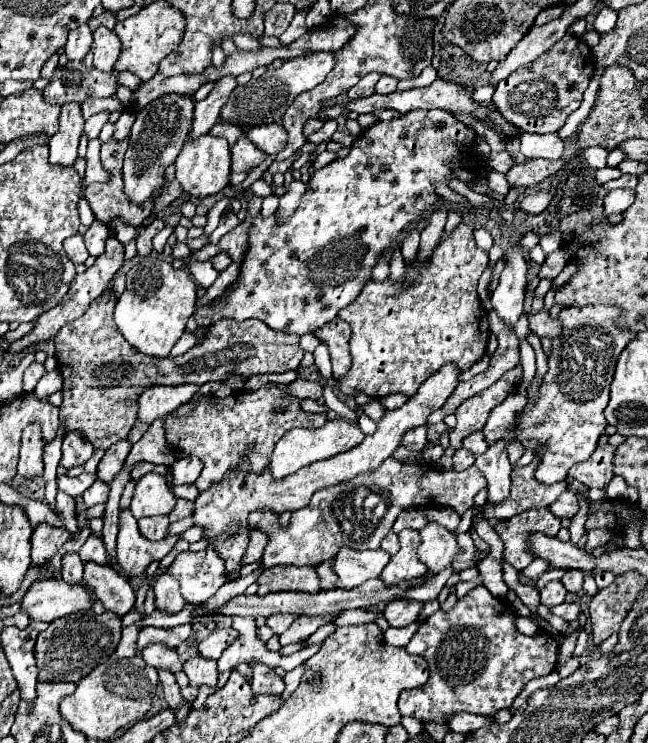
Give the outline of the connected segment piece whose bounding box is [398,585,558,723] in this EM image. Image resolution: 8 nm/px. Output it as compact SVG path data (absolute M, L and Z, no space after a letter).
M478 585L464 599L458 599L458 603L448 613L436 611L434 615L430 615L406 645L408 653L422 655L430 663L430 679L424 687L408 689L400 695L400 715L414 717L420 723L448 723L452 715L462 711L476 715L494 715L500 709L510 709L522 687L530 679L552 673L558 659L558 643L546 631L532 637L522 635L516 629L516 619L518 615L514 613L514 607L506 599L494 597L484 585Z

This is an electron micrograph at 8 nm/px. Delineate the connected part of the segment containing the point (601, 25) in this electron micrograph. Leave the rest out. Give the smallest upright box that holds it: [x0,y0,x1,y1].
[594,7,618,33]

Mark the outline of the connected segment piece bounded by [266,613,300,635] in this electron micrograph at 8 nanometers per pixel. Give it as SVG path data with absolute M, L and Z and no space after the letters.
M280 613L280 615L272 615L270 619L266 619L266 625L276 633L276 635L280 635L294 619L298 619L300 615L294 615L294 613Z

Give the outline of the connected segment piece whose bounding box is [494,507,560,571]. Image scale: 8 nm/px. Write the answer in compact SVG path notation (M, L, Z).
M548 507L544 509L530 509L524 511L508 521L500 521L494 525L496 533L504 541L504 559L514 565L518 571L528 567L534 557L528 553L526 537L534 531L546 533L546 535L556 535L560 529L560 517L552 515Z

